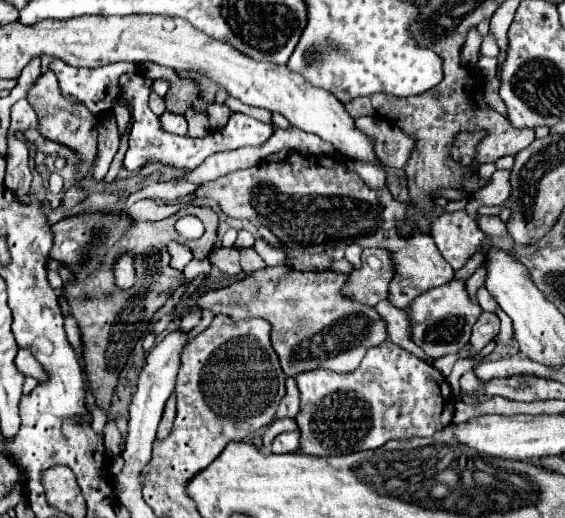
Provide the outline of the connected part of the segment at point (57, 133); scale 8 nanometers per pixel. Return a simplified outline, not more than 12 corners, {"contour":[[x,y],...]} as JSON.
{"contour":[[46,71],[28,93],[46,139],[96,155],[98,119]]}

